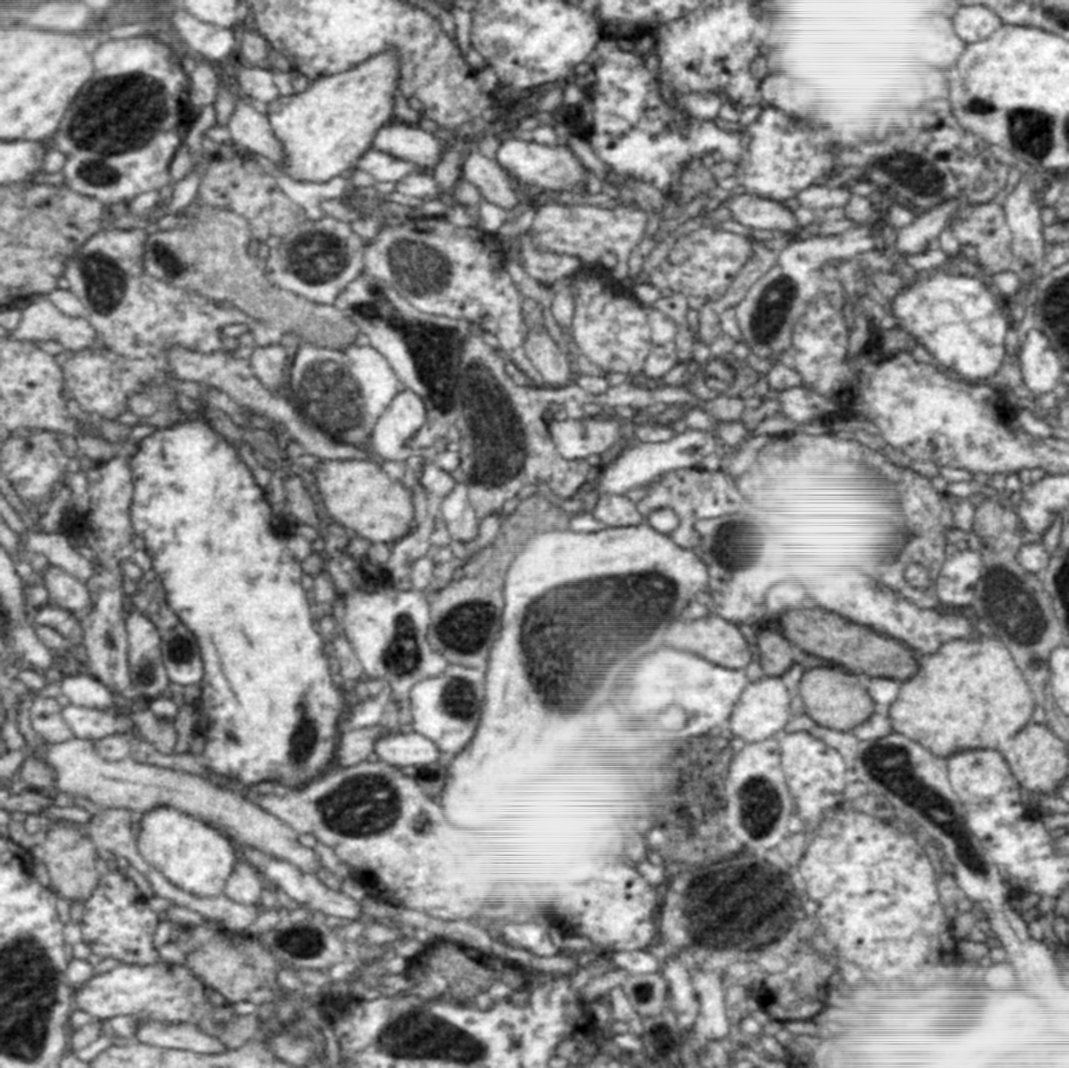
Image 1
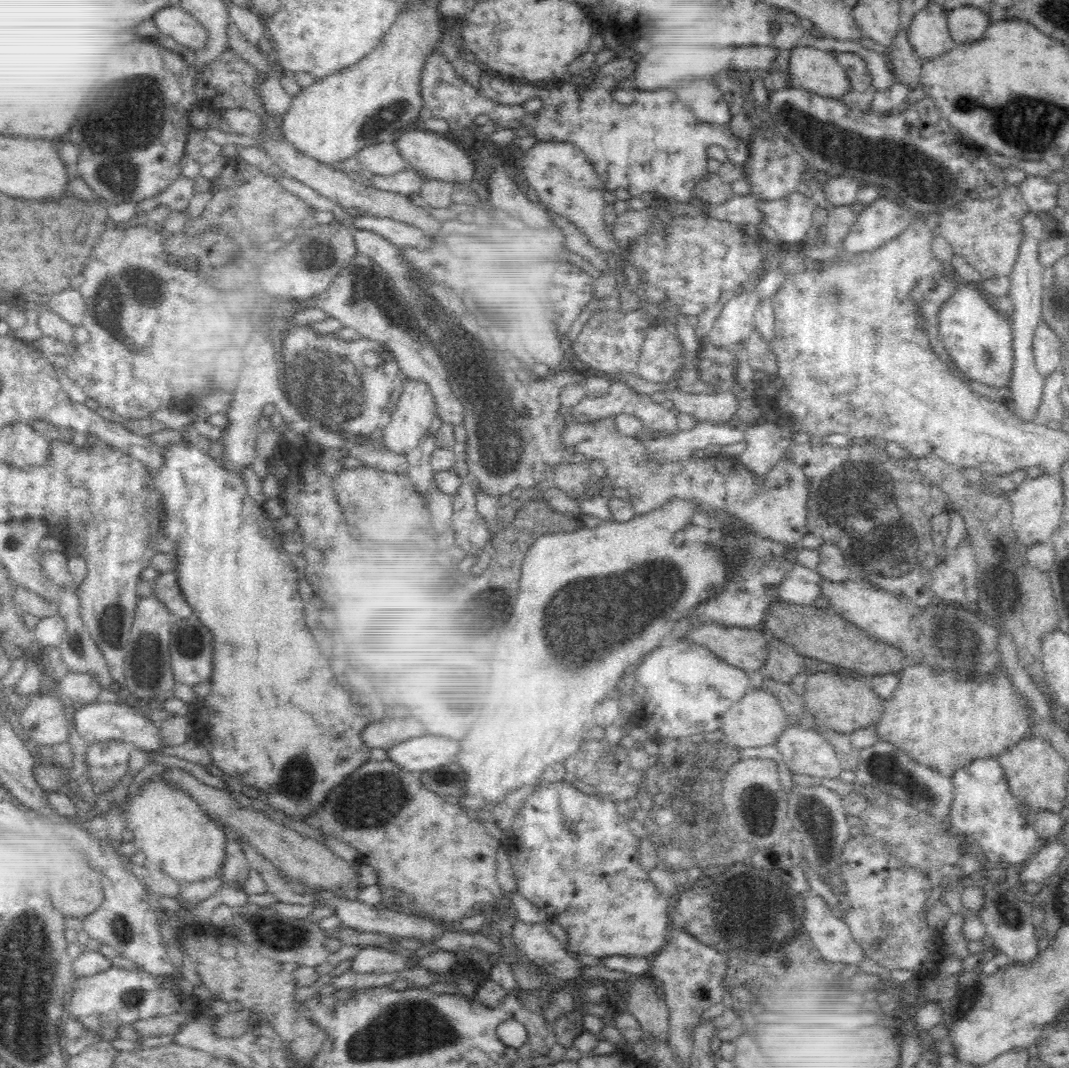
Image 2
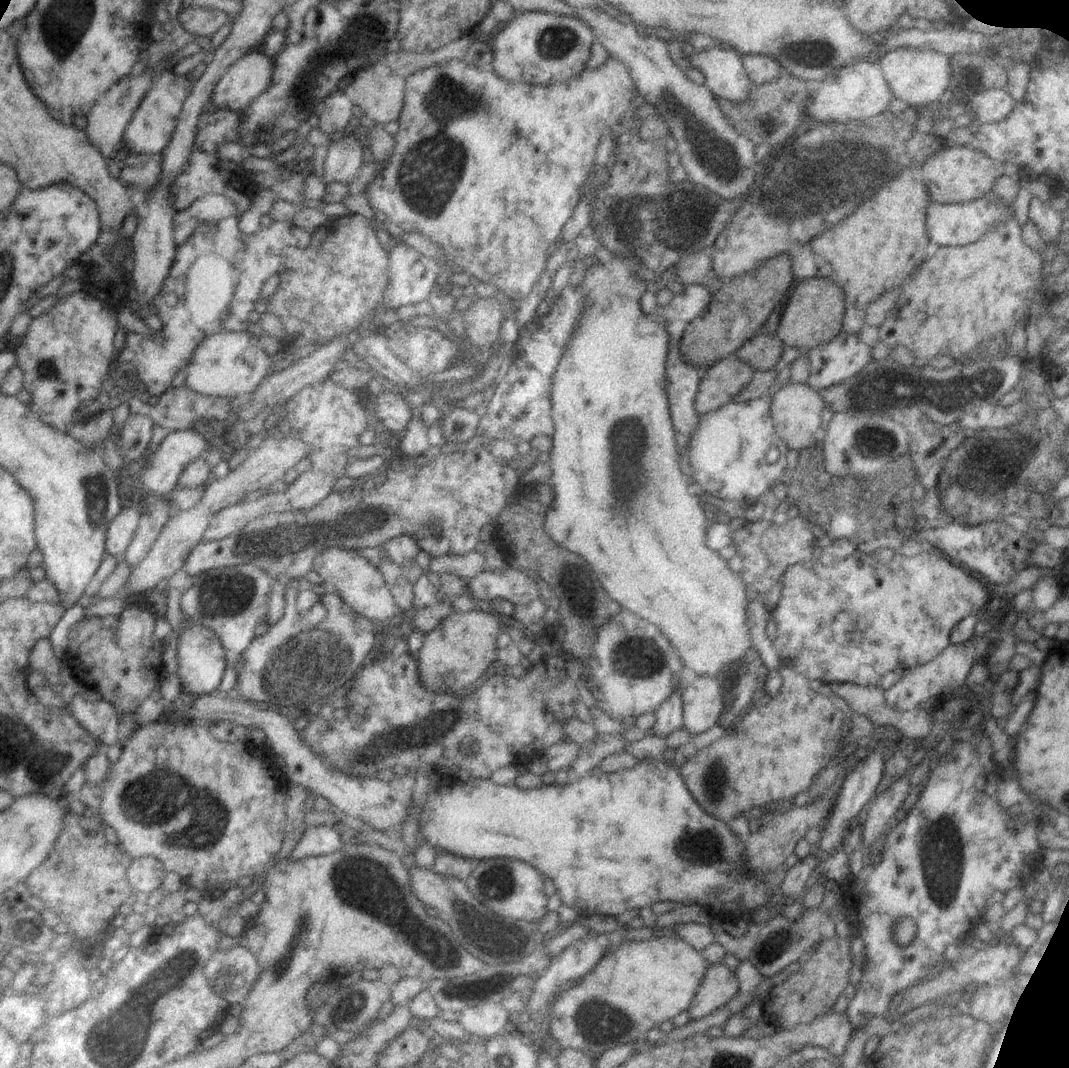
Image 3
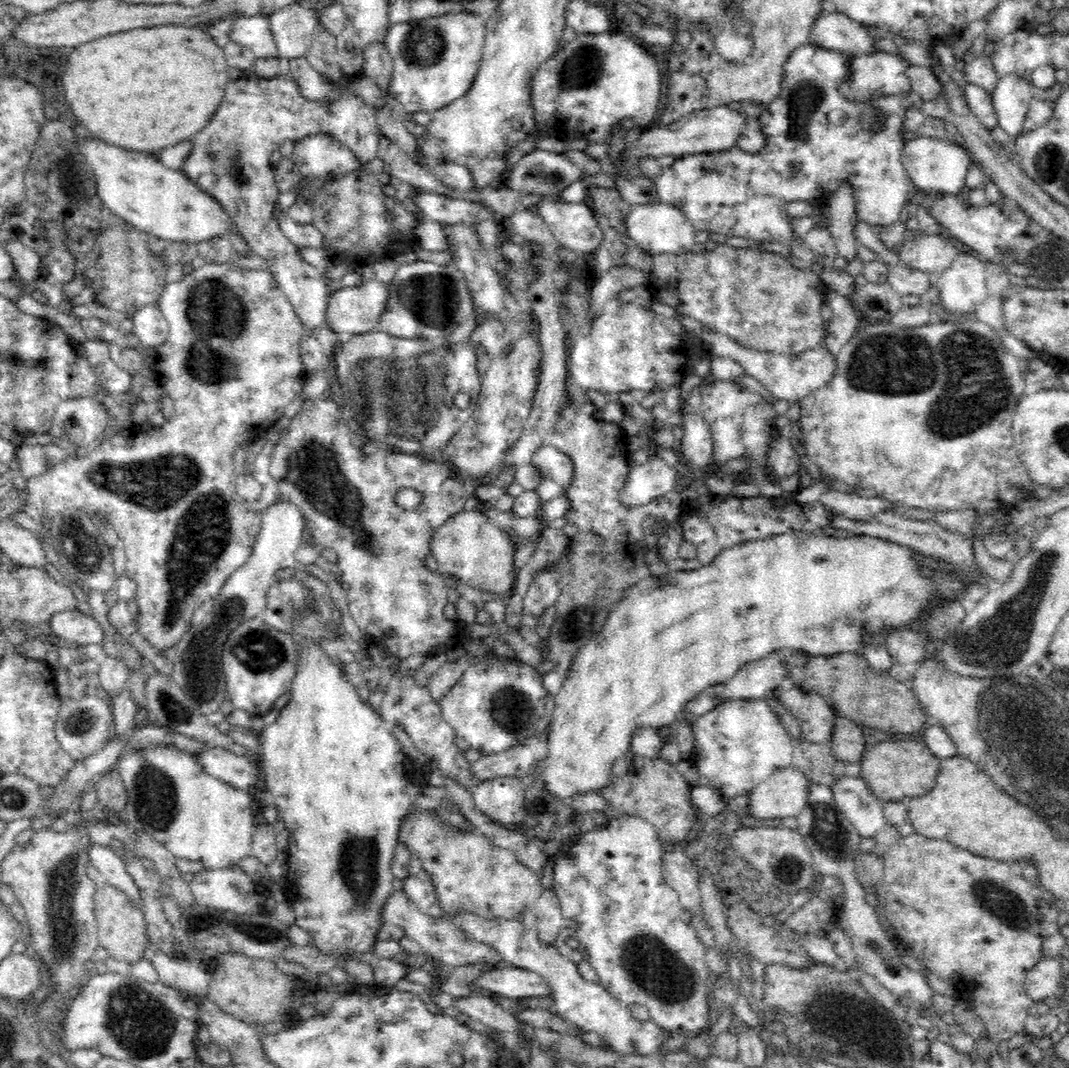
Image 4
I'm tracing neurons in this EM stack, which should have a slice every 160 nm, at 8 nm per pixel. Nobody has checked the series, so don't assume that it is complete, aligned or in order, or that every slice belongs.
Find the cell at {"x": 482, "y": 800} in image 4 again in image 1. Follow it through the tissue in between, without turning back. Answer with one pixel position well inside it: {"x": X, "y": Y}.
{"x": 402, "y": 750}

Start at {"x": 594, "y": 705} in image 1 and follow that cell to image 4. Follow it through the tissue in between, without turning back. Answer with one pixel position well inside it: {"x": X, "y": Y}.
{"x": 672, "y": 636}

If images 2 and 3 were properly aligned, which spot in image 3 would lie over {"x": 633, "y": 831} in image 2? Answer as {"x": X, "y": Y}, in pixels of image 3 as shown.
{"x": 846, "y": 560}

